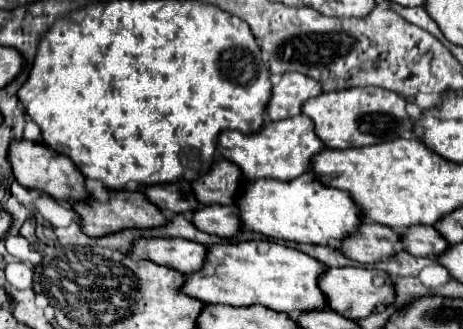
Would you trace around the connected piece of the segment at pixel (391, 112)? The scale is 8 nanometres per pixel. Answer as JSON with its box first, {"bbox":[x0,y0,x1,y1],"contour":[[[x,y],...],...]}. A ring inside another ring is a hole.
{"bbox":[302,86,414,148],"contour":[[[366,86],[366,88],[348,88],[338,92],[324,92],[318,98],[312,98],[304,104],[302,112],[312,118],[318,138],[326,148],[360,148],[380,142],[390,142],[394,138],[410,136],[414,120],[406,112],[406,98],[398,92]]]}

